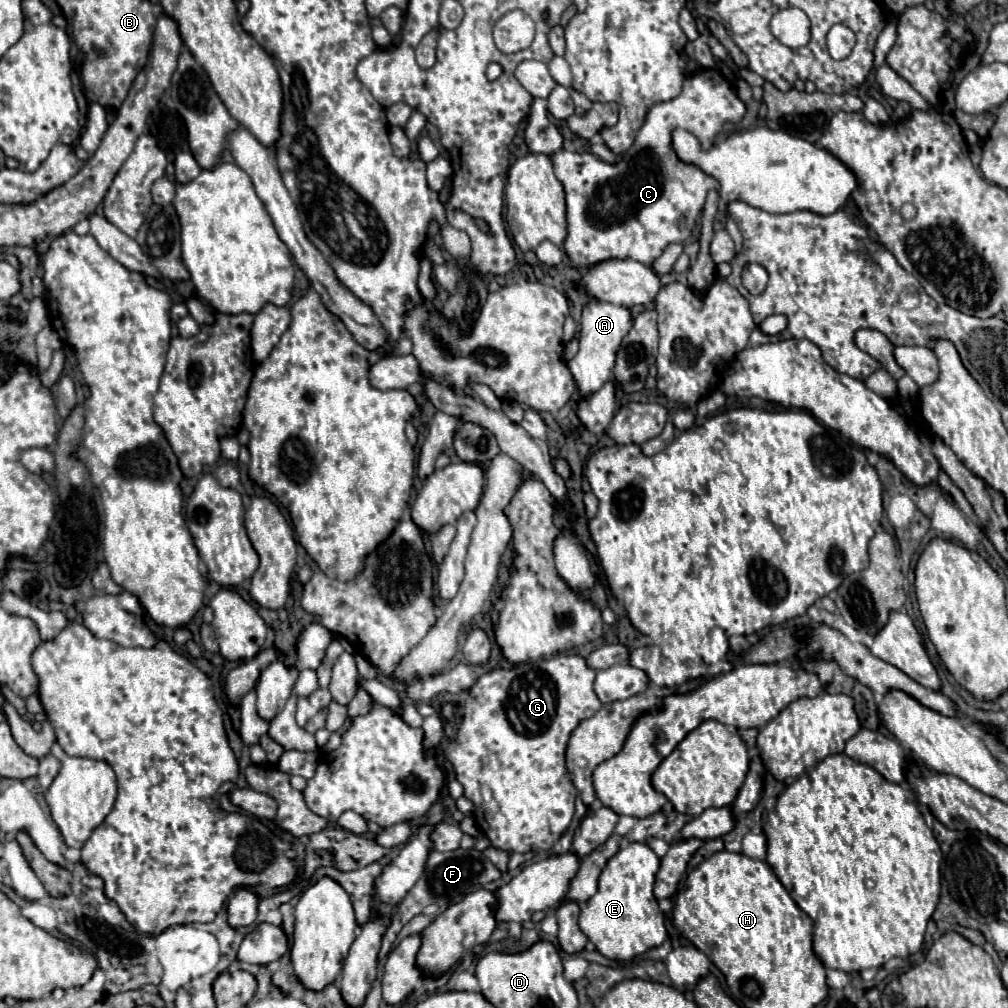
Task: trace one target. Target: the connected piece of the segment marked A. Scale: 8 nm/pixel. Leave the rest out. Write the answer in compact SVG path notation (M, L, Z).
M589 294L589 301L583 308L581 314L581 332L579 332L579 352L577 356L567 362L579 392L591 394L595 390L599 390L607 380L613 378L613 368L615 368L615 358L617 358L617 350L621 346L621 340L627 336L627 332L633 326L633 314L631 310L624 306L609 304L611 302L601 302L601 300L593 300Z

